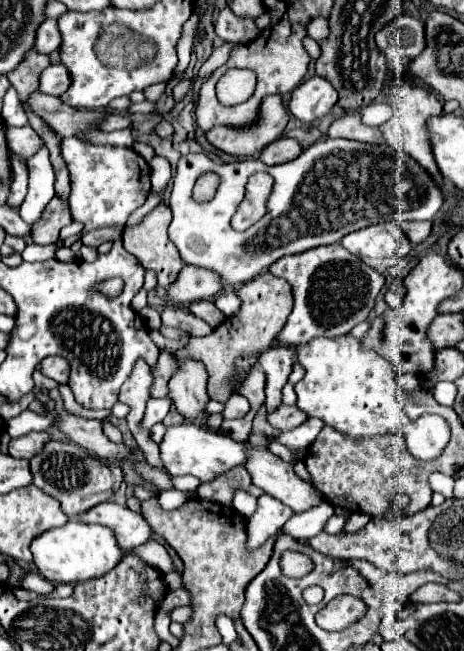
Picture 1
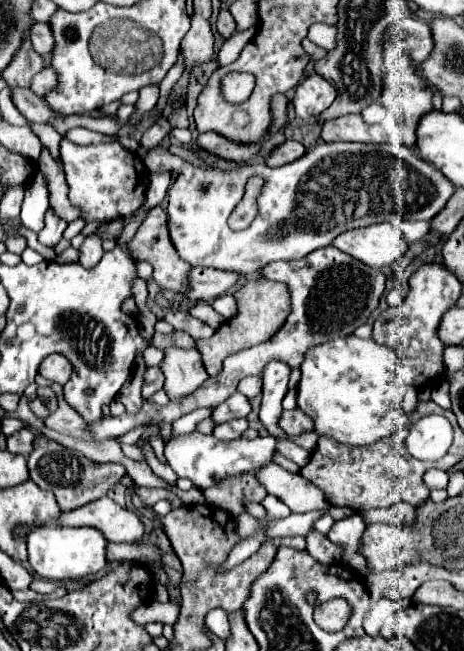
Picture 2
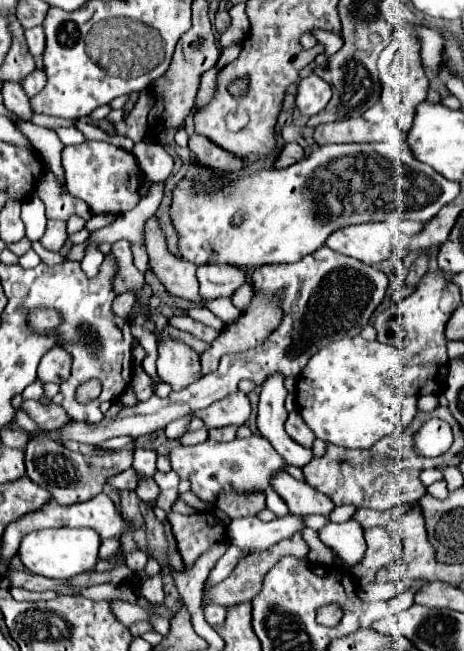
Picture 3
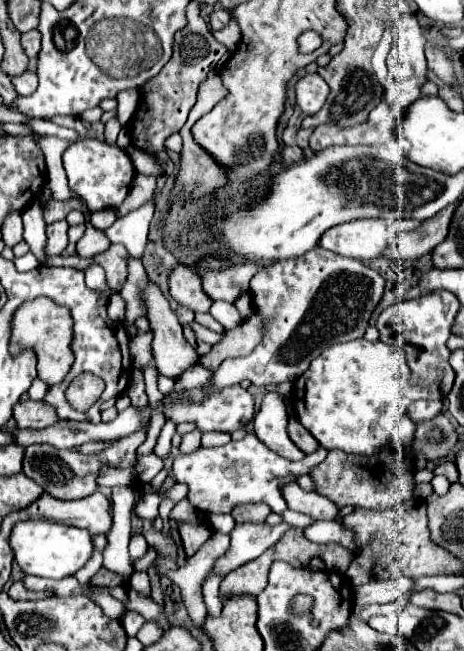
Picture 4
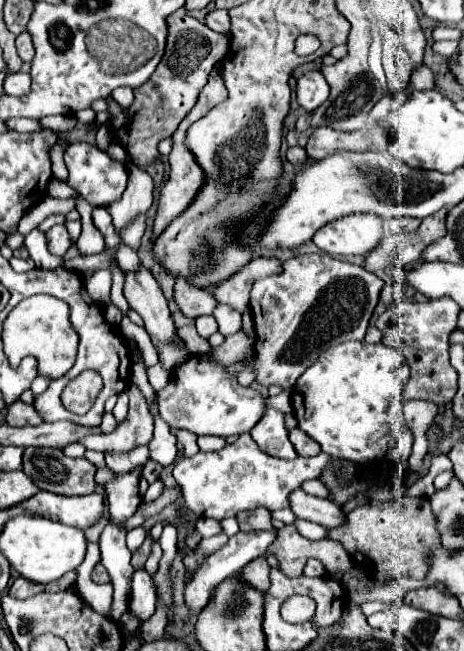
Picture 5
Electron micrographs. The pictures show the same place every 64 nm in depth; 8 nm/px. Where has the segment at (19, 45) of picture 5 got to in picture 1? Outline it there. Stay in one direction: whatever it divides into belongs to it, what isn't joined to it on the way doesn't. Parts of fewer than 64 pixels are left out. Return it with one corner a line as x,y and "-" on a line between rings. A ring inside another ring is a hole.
48,18
38,26
34,46
40,54
50,54
60,46
60,32
56,26
56,18

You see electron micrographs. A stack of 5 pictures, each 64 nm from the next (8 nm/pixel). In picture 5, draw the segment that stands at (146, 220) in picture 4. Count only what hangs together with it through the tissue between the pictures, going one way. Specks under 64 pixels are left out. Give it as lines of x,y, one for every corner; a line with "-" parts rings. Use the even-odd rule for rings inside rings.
144,214
142,216
138,216
128,228
124,228
122,232
120,232
120,238
128,244
128,246
132,246
134,250
140,246
140,238
142,238
142,234
144,234

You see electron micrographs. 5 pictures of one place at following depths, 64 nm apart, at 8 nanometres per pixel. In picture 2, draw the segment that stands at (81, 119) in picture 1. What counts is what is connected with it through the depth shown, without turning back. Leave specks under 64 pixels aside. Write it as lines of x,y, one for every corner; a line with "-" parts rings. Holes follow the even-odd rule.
10,88
12,92
12,102
14,106
18,108
18,112
32,124
32,122
38,122
38,124
44,124
48,122
48,118
58,118
58,114
54,114
40,96
32,94
28,88

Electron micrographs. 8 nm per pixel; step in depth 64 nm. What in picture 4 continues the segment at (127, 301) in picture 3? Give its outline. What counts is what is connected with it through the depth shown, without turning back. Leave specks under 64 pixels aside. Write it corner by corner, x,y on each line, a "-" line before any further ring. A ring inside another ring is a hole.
118,294
110,296
110,304
108,304
108,316
114,322
122,322
124,320
124,300

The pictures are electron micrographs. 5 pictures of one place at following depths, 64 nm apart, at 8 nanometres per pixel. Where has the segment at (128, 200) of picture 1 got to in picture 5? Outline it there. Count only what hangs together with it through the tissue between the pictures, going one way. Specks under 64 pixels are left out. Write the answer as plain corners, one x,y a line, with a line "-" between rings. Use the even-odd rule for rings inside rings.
86,142
70,144
64,152
64,162
66,162
68,174
70,174
68,186
72,186
92,206
108,206
110,202
118,200
122,196
122,192
126,190
126,180
128,180
126,168
122,164
110,160
104,150
100,150
92,144
86,144

